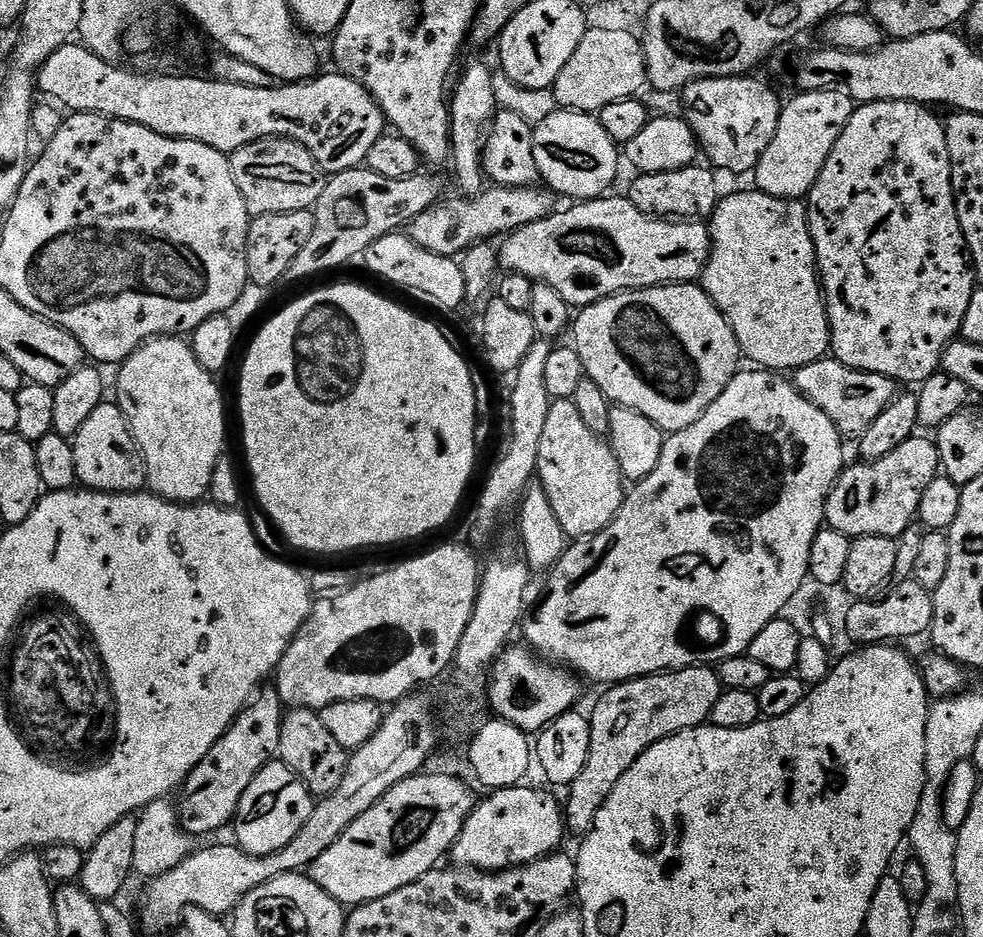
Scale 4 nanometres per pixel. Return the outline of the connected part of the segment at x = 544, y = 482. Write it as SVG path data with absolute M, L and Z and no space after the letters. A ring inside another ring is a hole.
M571 400L552 401L546 427L542 430L542 446L538 446L536 471L538 483L549 496L550 505L568 538L596 536L610 526L624 504L626 484L611 447L582 422L582 414L578 414L578 406Z

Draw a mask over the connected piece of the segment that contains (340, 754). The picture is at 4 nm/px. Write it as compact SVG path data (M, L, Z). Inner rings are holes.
M298 708L285 715L279 759L299 776L313 797L329 796L339 786L346 774L349 755L349 749L342 747L338 738L334 738L334 734L330 734L330 730L322 726L319 715L313 709Z

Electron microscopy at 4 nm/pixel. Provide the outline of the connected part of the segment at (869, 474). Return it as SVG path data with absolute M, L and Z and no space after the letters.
M924 434L912 436L906 442L902 442L902 446L898 446L898 450L890 450L890 454L886 454L877 460L869 460L867 462L859 462L853 466L845 467L840 473L839 480L832 487L832 492L828 496L828 503L824 505L824 514L826 517L827 527L838 530L849 538L857 536L890 536L900 538L900 535L911 526L912 520L917 519L922 496L926 494L926 488L930 486L930 482L934 482L934 478L941 471L939 446L935 439L927 440Z

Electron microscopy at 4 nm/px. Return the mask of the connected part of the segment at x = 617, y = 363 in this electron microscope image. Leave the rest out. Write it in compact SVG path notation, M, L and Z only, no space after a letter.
M696 282L662 284L659 288L634 288L626 292L617 292L615 296L607 296L605 300L599 300L586 308L579 309L578 315L571 325L570 332L571 335L576 335L574 347L582 358L585 377L593 380L602 390L602 394L606 394L606 398L613 405L638 410L638 414L650 418L650 422L654 422L666 434L680 432L686 426L698 422L700 415L716 401L718 394L722 394L722 390L726 390L726 386L736 377L737 371L741 367L740 343L730 326L730 322L726 322L726 318L718 310L718 306L714 306L712 299L704 293L703 287Z

